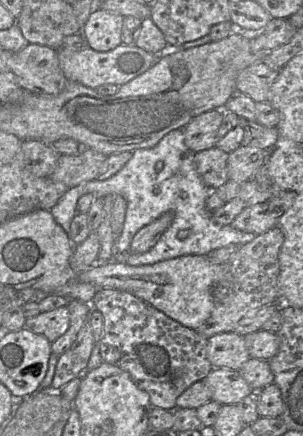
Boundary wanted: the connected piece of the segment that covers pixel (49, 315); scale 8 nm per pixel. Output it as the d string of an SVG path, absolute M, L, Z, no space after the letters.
M67 306L40 312L38 315L27 318L24 328L44 335L50 343L65 334L70 324L70 315Z

